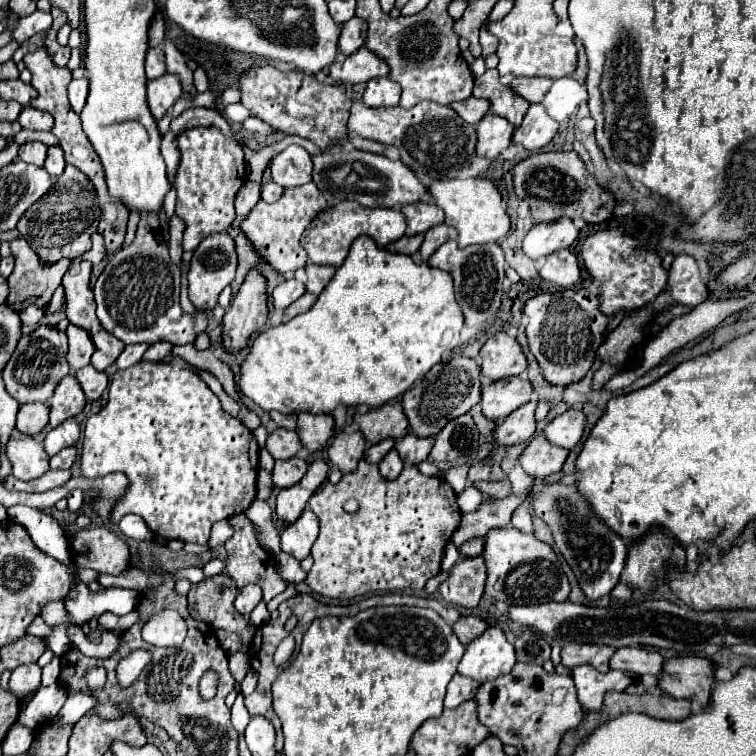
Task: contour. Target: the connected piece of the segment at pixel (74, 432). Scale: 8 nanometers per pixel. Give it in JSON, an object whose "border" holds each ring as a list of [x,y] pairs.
{"border":[[[74,417],[66,419],[62,425],[58,425],[56,429],[52,429],[46,439],[44,439],[44,445],[46,445],[46,453],[52,457],[56,455],[58,451],[62,451],[64,447],[70,447],[70,445],[76,445],[78,443],[78,437],[80,437],[80,427],[78,427],[78,421]]]}

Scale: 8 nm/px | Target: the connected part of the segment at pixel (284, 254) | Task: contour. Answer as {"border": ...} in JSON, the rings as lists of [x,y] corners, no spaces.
{"border":[[[306,183],[302,187],[292,187],[284,189],[282,197],[276,203],[266,203],[258,201],[258,205],[248,213],[248,217],[242,221],[240,229],[248,237],[252,249],[268,263],[274,267],[276,273],[282,277],[292,275],[296,269],[308,265],[308,255],[300,247],[300,237],[304,229],[310,225],[310,221],[324,211],[326,207],[332,207],[334,203],[328,201],[314,183]]]}

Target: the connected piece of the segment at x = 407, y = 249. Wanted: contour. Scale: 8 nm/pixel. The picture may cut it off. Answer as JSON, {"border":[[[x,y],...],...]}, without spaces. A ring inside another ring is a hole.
{"border":[[[404,235],[402,239],[398,239],[398,241],[390,243],[386,249],[388,249],[388,251],[392,251],[392,253],[414,255],[414,253],[420,249],[422,241],[424,241],[424,235],[414,235],[414,237],[406,237],[406,235]]]}

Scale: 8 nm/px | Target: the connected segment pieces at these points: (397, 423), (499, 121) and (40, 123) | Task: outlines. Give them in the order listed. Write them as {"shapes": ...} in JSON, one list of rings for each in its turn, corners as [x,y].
{"shapes":[[[[386,403],[366,413],[356,413],[354,421],[360,425],[368,443],[378,443],[386,437],[398,439],[408,433],[408,421],[400,403]]],[[[488,113],[482,117],[482,121],[476,125],[478,129],[478,149],[476,155],[496,159],[502,149],[506,149],[512,143],[514,125],[510,125],[506,119]]],[[[24,107],[18,121],[24,129],[34,129],[34,131],[50,131],[54,125],[54,119],[50,113],[36,111],[34,107]]]]}

